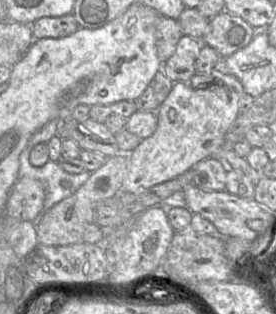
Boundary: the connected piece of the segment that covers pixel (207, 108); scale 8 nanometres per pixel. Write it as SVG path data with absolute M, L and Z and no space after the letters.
M217 69L175 82L156 111L158 125L155 132L143 139L129 154L128 171L121 192L138 192L167 182L207 158L216 158L225 163L227 171L240 170L252 182L257 182L260 172L254 170L246 158L238 156L233 149L224 149L225 135L239 115L239 102L244 94L238 78Z

